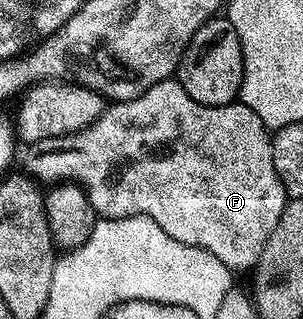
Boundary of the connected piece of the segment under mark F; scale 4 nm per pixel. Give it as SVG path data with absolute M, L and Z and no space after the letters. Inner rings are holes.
M170 78L151 86L151 90L147 90L139 98L110 103L101 113L100 118L91 126L81 129L80 132L74 132L72 136L68 137L67 144L69 144L69 148L53 146L50 152L38 154L37 174L35 173L38 181L46 180L49 186L57 186L62 182L77 185L87 194L98 217L106 220L122 220L128 216L149 216L155 222L159 222L159 226L163 226L163 230L167 230L167 234L171 234L171 238L175 238L175 242L183 242L187 246L195 246L215 254L215 258L219 258L219 262L223 262L225 267L232 269L237 274L245 271L248 273L257 267L259 258L263 254L263 246L267 246L267 238L271 238L271 230L275 230L275 226L279 223L279 214L283 214L287 203L285 187L275 170L271 132L270 129L263 126L259 114L255 114L255 110L251 110L240 102L223 106L203 106L199 102L195 102L195 98L191 98L191 94L187 94L187 90L183 90L181 81L177 78Z

